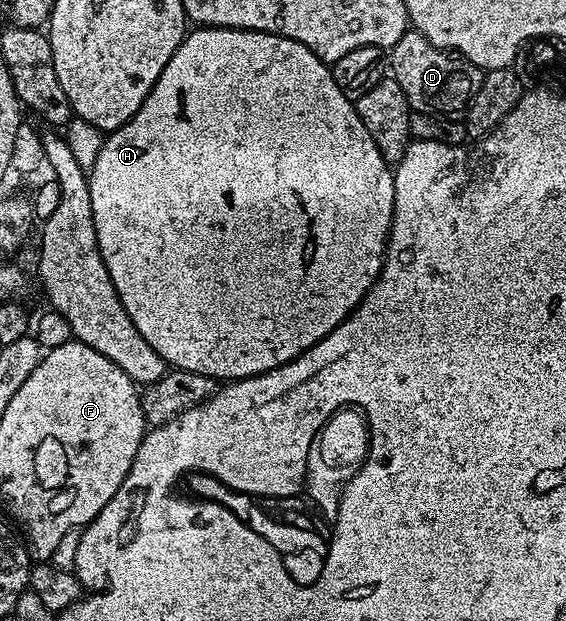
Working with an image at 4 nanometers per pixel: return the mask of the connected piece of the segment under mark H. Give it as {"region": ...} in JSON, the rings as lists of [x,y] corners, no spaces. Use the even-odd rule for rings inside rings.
{"region":[[[197,27],[190,30],[182,39],[179,49],[167,61],[163,73],[155,81],[151,93],[139,105],[139,109],[119,129],[108,132],[102,141],[102,148],[95,158],[94,167],[87,173],[89,192],[91,193],[91,213],[95,217],[95,237],[99,241],[99,253],[103,257],[103,265],[107,265],[107,273],[115,285],[115,293],[119,293],[119,301],[123,301],[123,309],[127,309],[127,317],[135,321],[135,329],[143,333],[143,341],[163,357],[163,361],[170,367],[179,371],[190,371],[206,375],[209,379],[218,381],[236,381],[246,379],[259,373],[267,373],[279,365],[289,363],[295,357],[299,357],[311,345],[315,345],[331,329],[335,329],[343,320],[352,313],[363,301],[363,297],[371,289],[373,282],[381,275],[381,266],[385,260],[385,247],[389,243],[389,230],[393,220],[395,209],[395,185],[393,184],[393,167],[379,153],[371,133],[367,133],[367,125],[359,121],[354,100],[348,99],[339,89],[339,85],[333,83],[332,74],[327,73],[327,64],[317,58],[314,51],[309,51],[307,45],[287,41],[281,35],[267,35],[255,31],[244,31],[238,27]]]}

